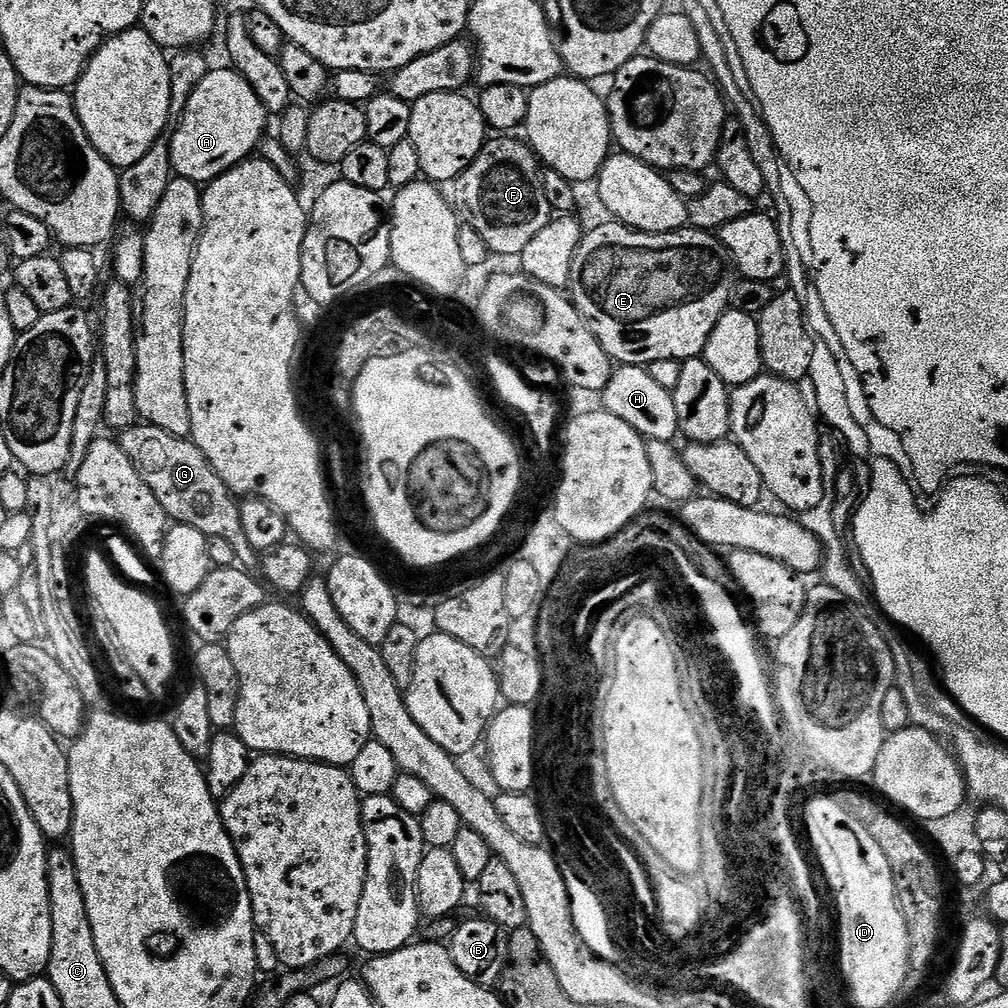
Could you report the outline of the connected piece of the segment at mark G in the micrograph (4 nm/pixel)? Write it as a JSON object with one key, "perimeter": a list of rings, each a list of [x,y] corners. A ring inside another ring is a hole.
{"perimeter":[[[137,422],[119,433],[118,443],[126,458],[134,462],[134,470],[138,470],[142,482],[146,482],[154,498],[162,502],[162,510],[166,510],[169,521],[194,526],[194,530],[202,530],[207,537],[222,538],[234,549],[239,567],[247,570],[261,567],[261,557],[242,531],[242,514],[237,497],[222,482],[222,478],[218,478],[206,454],[198,450],[191,438],[175,436],[153,424]]]}

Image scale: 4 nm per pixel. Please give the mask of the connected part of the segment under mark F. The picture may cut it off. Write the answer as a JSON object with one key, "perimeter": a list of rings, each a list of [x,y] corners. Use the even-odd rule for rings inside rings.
{"perimeter":[[[500,134],[489,139],[484,149],[470,162],[468,169],[454,181],[454,207],[463,223],[486,242],[489,253],[519,257],[522,250],[553,219],[554,213],[546,198],[542,165],[535,152],[523,139]]]}

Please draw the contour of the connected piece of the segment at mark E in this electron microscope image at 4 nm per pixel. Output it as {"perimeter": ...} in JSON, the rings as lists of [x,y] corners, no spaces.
{"perimeter":[[[619,222],[600,224],[583,233],[574,254],[570,299],[581,318],[598,338],[602,350],[620,366],[646,366],[662,358],[681,362],[695,360],[701,355],[718,322],[730,308],[734,279],[732,255],[720,241],[719,235],[700,232],[691,226],[677,232],[638,232]]]}

